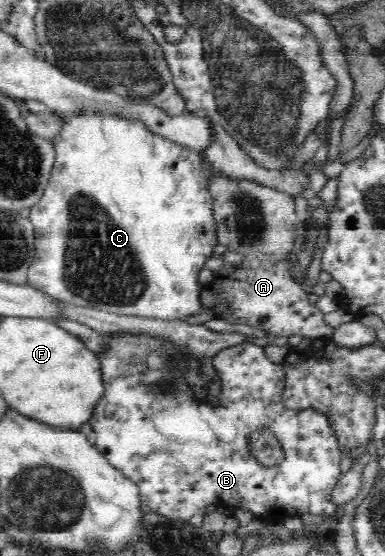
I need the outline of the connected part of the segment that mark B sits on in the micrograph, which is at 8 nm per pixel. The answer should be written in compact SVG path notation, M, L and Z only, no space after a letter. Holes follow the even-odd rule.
M116 333L116 335L106 335L106 347L102 349L102 351L96 352L96 355L99 357L99 360L102 362L100 365L102 370L102 381L104 386L104 396L99 400L99 403L96 405L95 411L92 415L92 419L90 419L89 423L93 428L93 442L97 449L100 451L100 454L103 454L104 457L107 458L107 461L112 465L114 468L116 468L120 473L123 473L130 481L132 481L133 484L136 484L139 488L139 498L141 501L142 507L150 512L156 512L160 515L165 515L170 518L174 518L175 520L189 520L193 515L196 513L199 513L204 510L204 508L207 505L223 505L223 506L232 506L233 508L244 508L248 509L248 511L251 511L255 517L258 517L261 519L265 524L272 524L272 523L283 523L284 519L286 517L301 517L301 515L304 514L312 514L312 515L334 515L334 513L338 510L337 506L333 504L333 501L331 500L331 491L334 489L334 485L336 485L336 482L342 477L340 476L340 462L342 459L340 458L340 448L339 443L336 441L336 437L334 434L332 434L331 424L328 422L328 419L324 417L324 415L320 412L316 411L300 411L296 412L295 410L285 409L284 405L281 402L281 394L285 391L285 371L284 368L281 366L279 361L272 360L265 351L264 347L258 346L253 343L249 343L244 341L244 343L238 343L238 345L232 345L232 347L226 347L226 349L222 349L220 353L217 353L214 358L212 359L212 366L214 366L214 370L218 373L218 378L222 381L222 393L220 393L220 398L218 405L213 406L211 404L211 401L209 403L200 403L195 399L195 393L194 391L188 386L188 384L185 383L184 379L181 379L181 376L178 375L176 371L174 371L174 368L171 367L169 357L170 354L173 353L173 351L178 351L180 354L186 354L189 353L186 348L180 347L179 345L176 345L175 343L170 343L169 341L162 341L161 339L158 339L157 337L152 337L151 335L130 335L129 333ZM258 431L272 431L276 438L280 441L280 444L282 444L282 449L284 451L284 458L283 461L280 464L274 465L273 467L266 467L260 462L256 462L256 458L250 454L250 449L248 449L247 442L249 441L250 437L254 435L254 433L258 433Z

